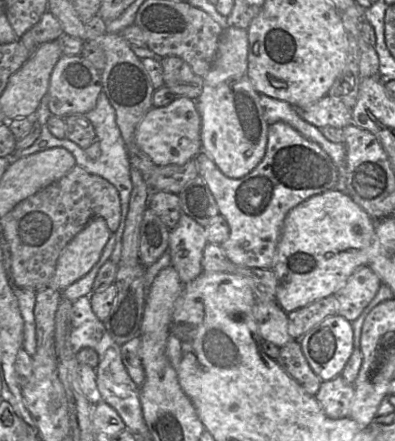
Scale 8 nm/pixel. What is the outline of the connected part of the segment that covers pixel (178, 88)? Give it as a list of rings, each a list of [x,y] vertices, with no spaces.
[[[165,56],[160,59],[163,69],[164,86],[177,96],[196,100],[202,93],[204,79],[196,75],[189,64],[178,56]]]

